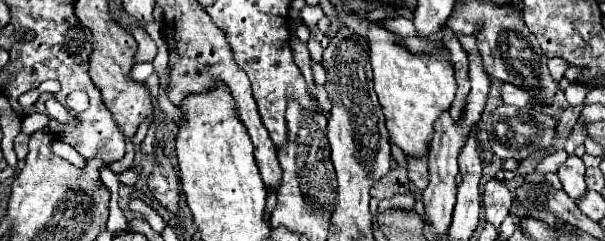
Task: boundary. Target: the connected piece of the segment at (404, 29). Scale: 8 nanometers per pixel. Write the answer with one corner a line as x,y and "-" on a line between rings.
403,17
396,19
384,19
382,25
389,31
400,35
401,37
418,36
413,22

